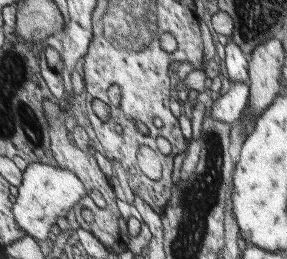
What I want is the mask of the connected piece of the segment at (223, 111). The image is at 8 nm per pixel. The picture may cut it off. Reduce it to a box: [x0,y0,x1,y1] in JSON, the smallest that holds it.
[211,81,251,125]

